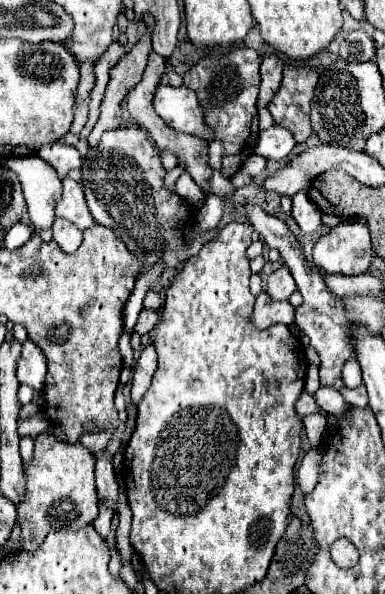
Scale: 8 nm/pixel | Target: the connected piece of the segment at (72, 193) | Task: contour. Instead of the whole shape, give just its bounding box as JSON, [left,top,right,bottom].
[55,177,95,231]

